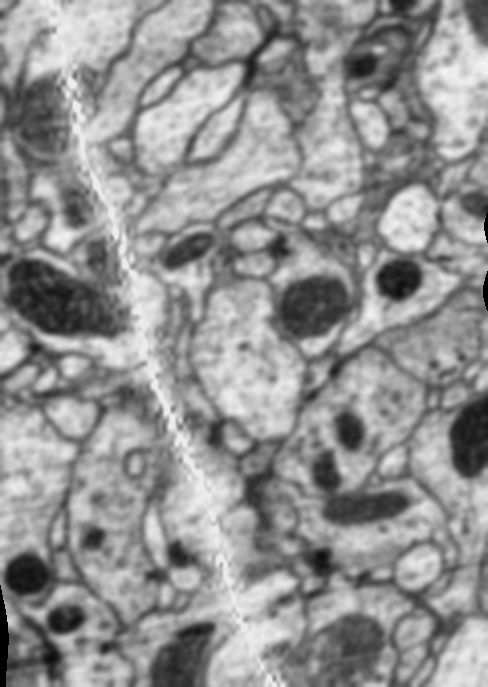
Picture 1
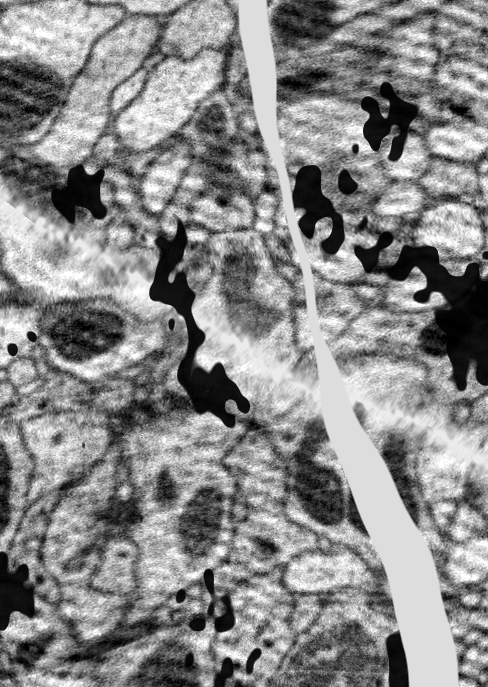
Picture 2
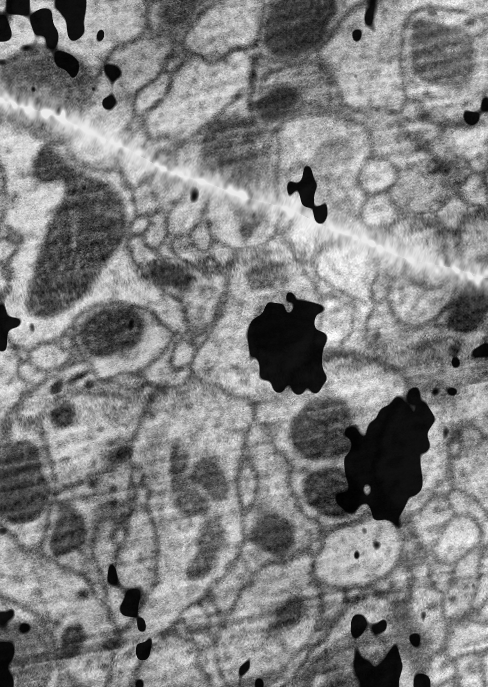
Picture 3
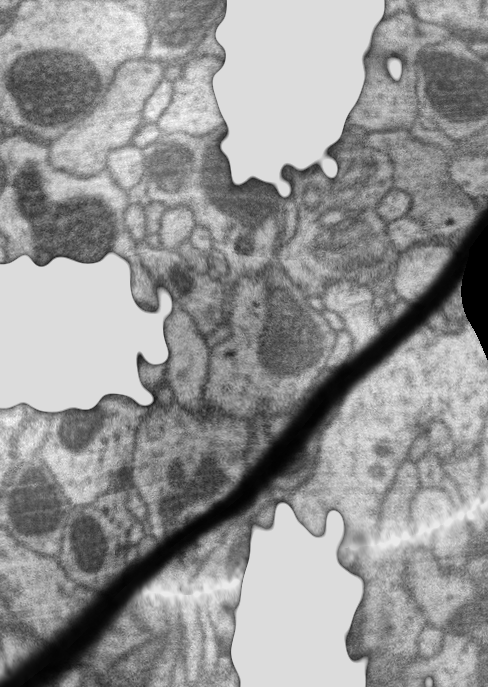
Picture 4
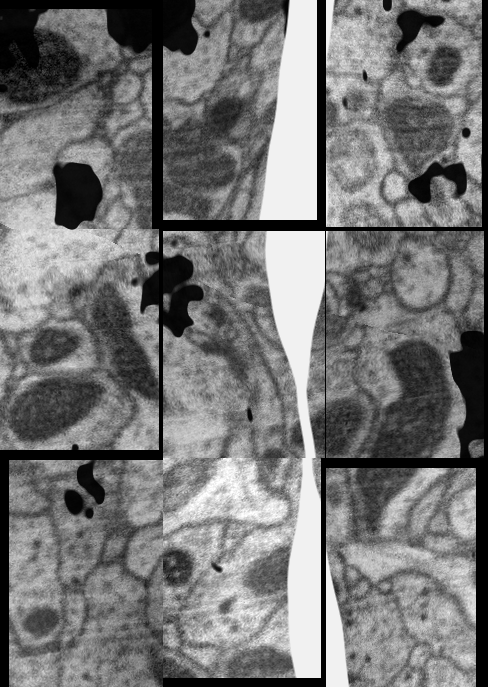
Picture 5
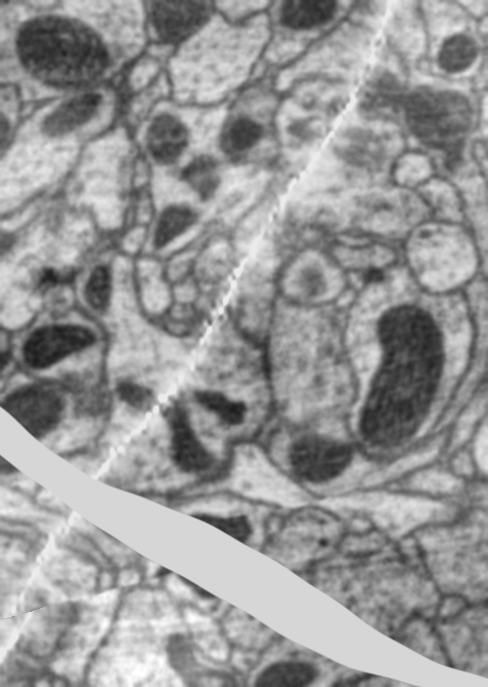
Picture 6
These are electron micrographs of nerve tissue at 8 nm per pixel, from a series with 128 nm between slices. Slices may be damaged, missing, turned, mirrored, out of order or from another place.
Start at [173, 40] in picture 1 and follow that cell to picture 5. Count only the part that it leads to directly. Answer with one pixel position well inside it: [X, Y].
[23, 158]

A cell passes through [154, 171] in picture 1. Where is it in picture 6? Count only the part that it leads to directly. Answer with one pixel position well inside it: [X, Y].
[217, 59]

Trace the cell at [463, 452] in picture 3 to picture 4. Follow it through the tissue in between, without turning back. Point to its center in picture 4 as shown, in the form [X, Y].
[465, 474]

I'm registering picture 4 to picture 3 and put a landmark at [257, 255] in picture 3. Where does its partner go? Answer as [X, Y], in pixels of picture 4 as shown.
[255, 269]

